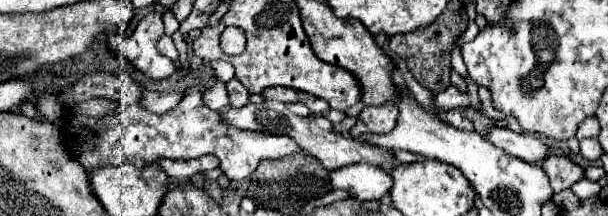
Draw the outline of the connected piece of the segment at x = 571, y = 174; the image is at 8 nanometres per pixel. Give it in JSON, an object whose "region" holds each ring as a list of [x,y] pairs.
{"region":[[[548,156],[542,168],[546,170],[554,192],[562,192],[580,178],[584,178],[584,168],[572,162],[568,156]]]}

